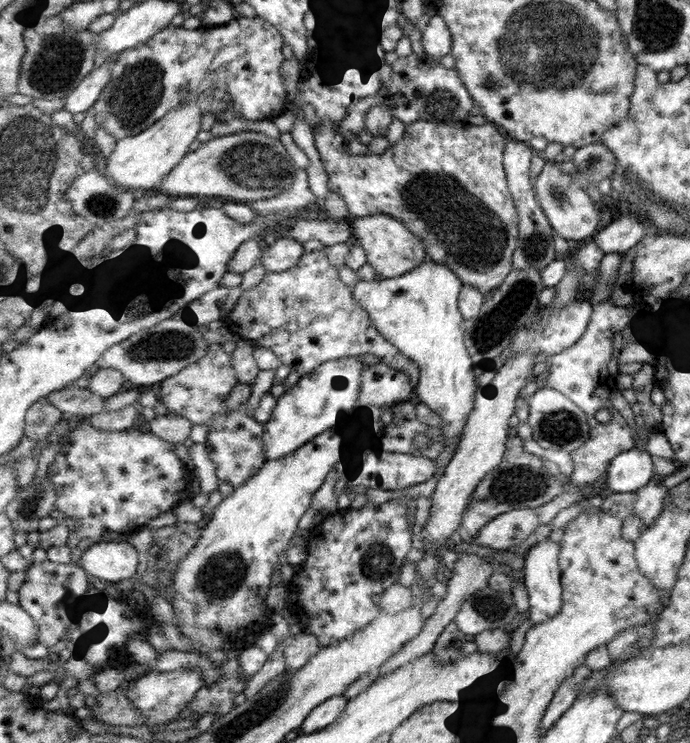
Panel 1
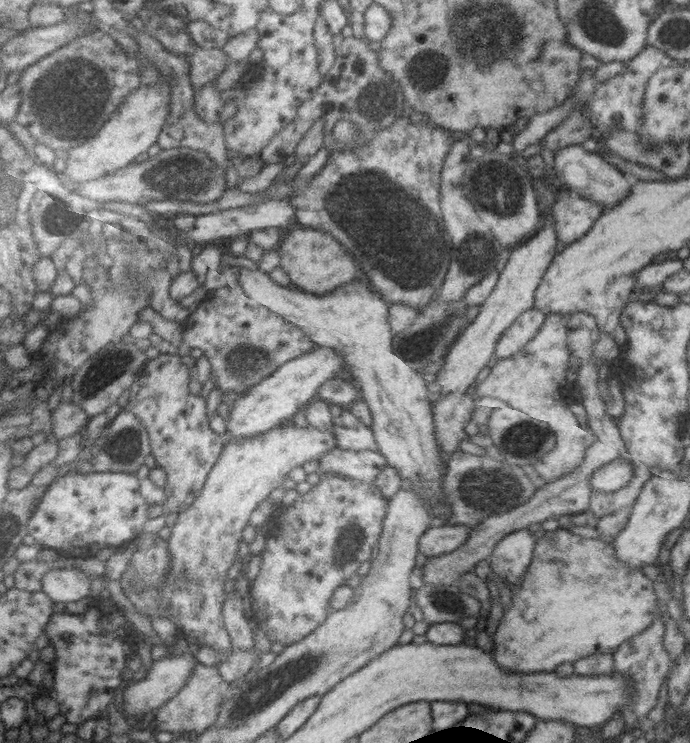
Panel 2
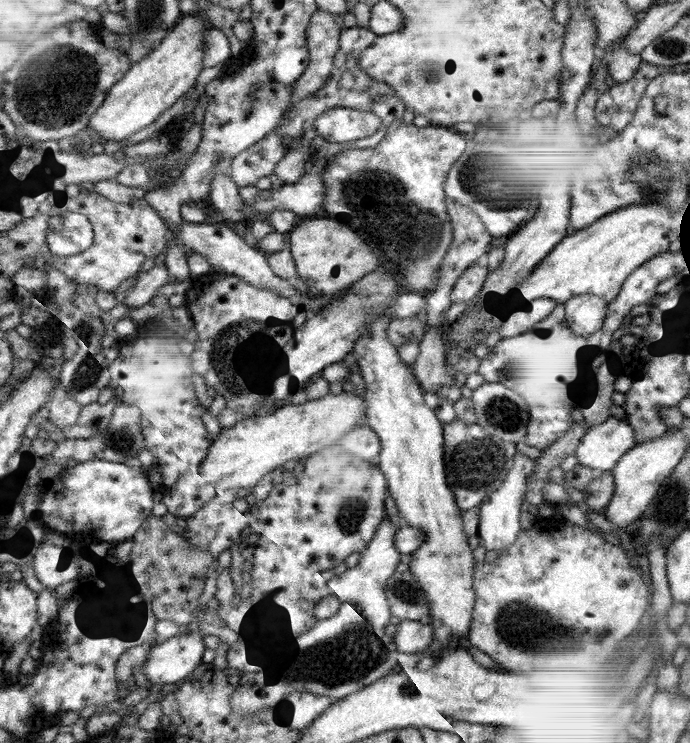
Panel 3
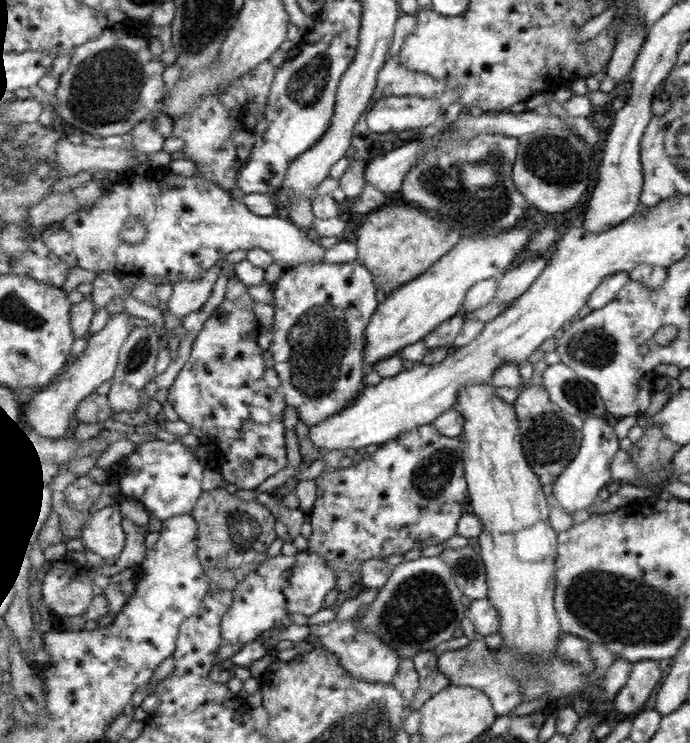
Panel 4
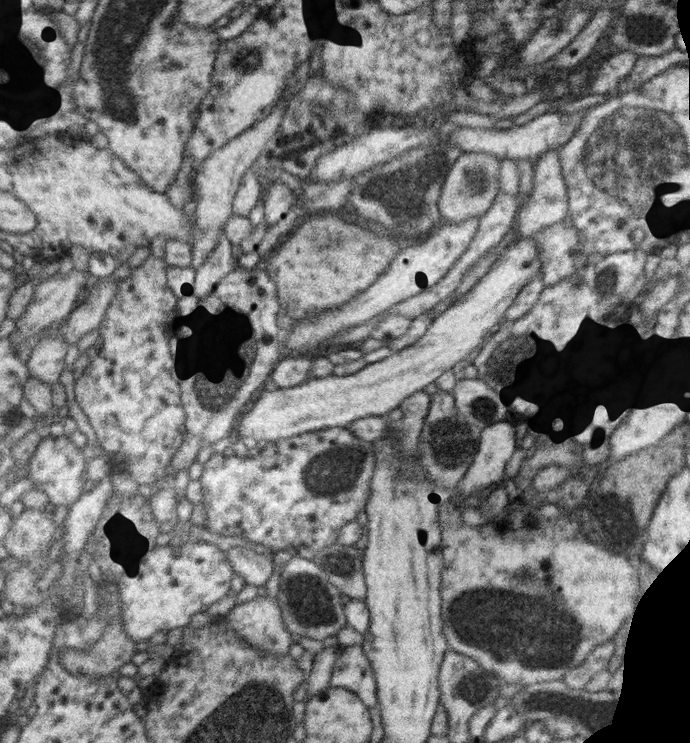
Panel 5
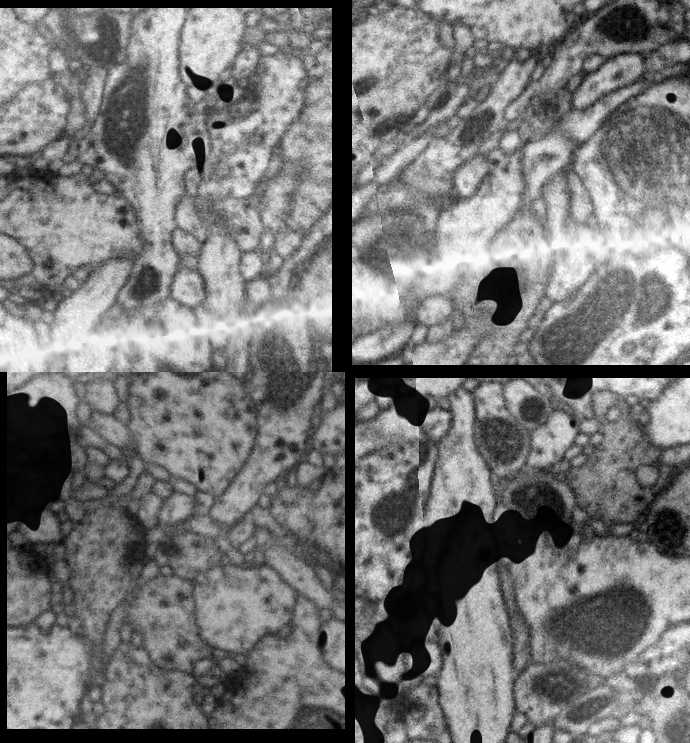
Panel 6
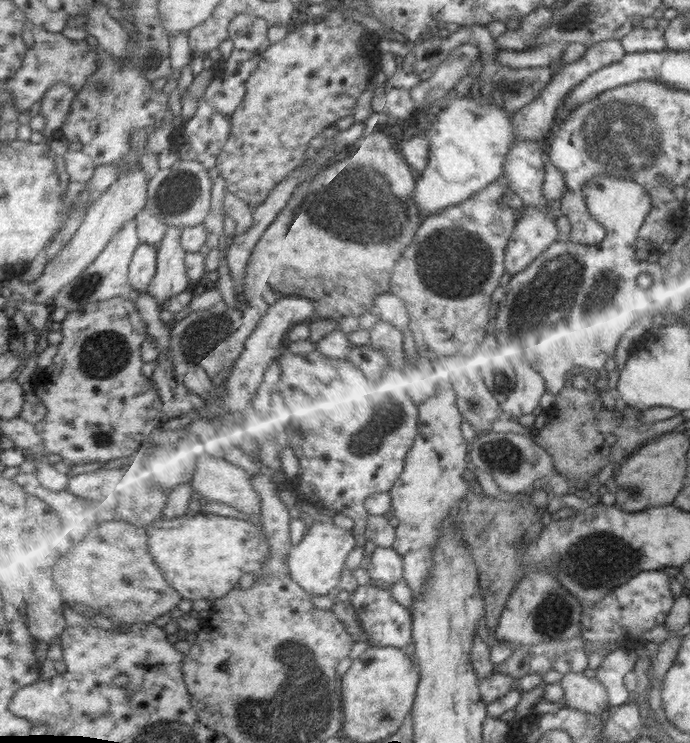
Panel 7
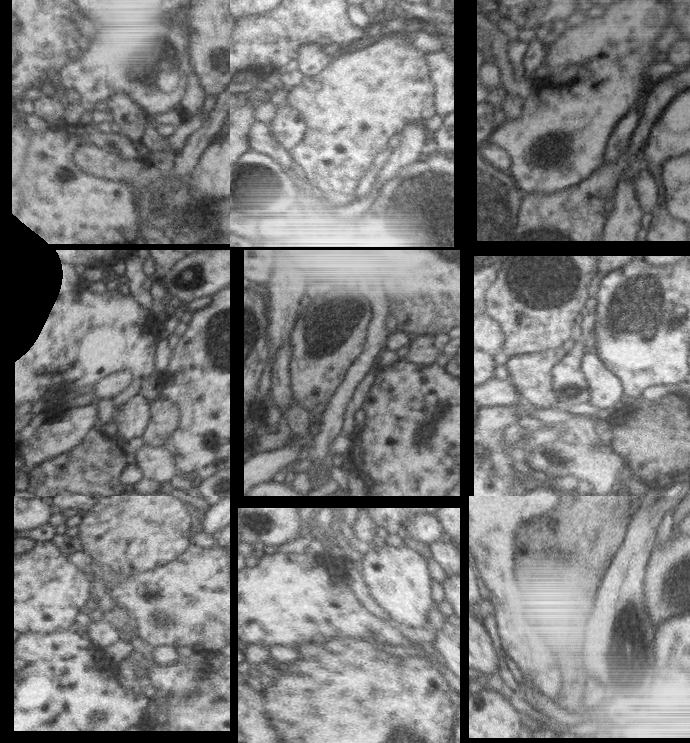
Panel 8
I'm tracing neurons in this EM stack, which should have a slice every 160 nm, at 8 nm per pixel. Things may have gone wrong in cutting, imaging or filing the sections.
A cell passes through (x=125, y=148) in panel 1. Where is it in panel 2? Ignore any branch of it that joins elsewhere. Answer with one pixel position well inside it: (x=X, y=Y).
(x=134, y=129)

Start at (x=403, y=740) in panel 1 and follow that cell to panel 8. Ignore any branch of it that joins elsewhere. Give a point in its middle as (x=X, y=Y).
(x=489, y=731)

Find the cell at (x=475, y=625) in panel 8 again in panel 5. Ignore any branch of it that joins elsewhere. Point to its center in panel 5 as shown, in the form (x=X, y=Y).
(x=355, y=672)

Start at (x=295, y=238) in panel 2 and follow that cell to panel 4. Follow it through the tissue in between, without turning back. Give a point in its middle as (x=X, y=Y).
(x=400, y=244)

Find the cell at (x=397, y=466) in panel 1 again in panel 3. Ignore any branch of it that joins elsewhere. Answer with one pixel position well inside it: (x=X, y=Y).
(x=362, y=442)

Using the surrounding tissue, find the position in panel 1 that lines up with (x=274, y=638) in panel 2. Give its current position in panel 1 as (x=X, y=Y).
(x=309, y=629)

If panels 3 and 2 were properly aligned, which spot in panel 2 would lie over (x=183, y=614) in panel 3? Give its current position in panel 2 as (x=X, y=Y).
(x=187, y=622)

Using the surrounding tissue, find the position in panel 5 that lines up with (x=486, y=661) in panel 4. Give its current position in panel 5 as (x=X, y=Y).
(x=362, y=670)

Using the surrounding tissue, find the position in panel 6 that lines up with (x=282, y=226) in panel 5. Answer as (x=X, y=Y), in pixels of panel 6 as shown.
(x=294, y=254)

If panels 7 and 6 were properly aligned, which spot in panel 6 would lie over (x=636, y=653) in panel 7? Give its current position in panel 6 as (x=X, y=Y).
(x=659, y=710)

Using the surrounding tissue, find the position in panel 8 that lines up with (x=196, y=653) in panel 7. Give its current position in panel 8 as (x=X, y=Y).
(x=264, y=697)

